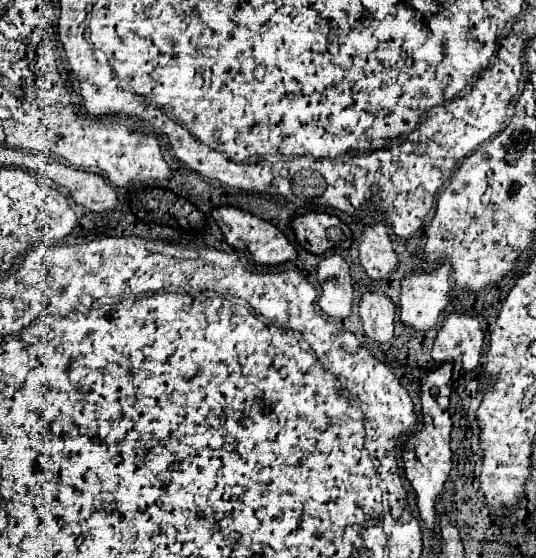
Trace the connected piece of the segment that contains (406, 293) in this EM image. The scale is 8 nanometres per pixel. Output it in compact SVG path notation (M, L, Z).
M449 262L439 264L433 272L417 272L401 280L399 318L403 324L425 332L433 328L449 304L451 282Z

